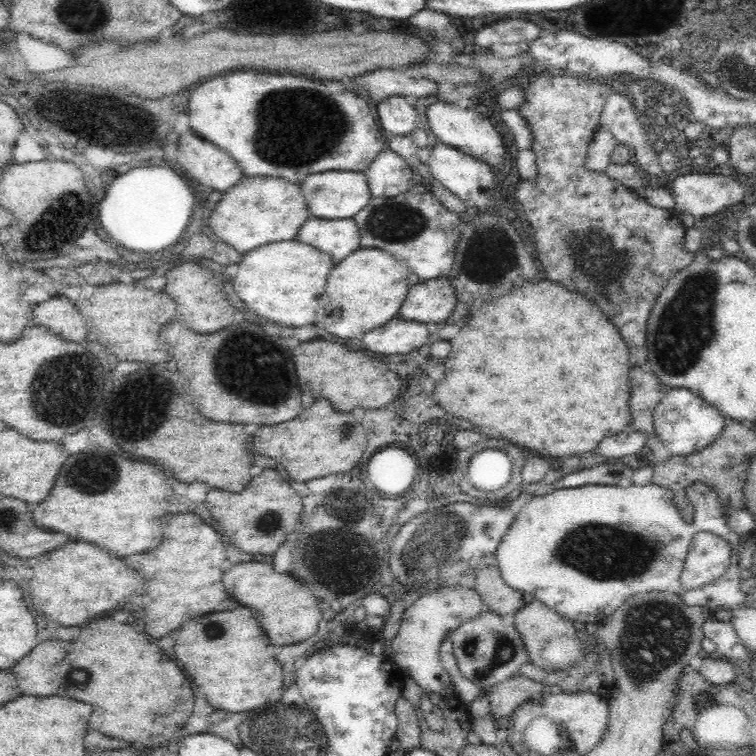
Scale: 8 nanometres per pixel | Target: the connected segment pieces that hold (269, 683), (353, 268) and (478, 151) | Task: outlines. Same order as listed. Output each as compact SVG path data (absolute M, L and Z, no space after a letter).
M248 608L210 612L192 618L176 630L176 644L174 644L174 652L178 660L184 664L192 682L196 682L204 690L206 700L214 708L228 712L254 710L260 704L264 704L274 690L282 688L282 666L278 666L278 662L268 656L266 648L268 648L268 636L264 634L264 630L260 628L260 624L256 622L254 614Z
M360 247L346 256L328 276L324 294L320 296L320 310L316 324L340 338L352 338L360 330L368 332L386 325L399 315L411 286L406 267L390 253L373 248Z
M439 101L426 106L425 112L430 128L440 142L451 147L456 147L460 152L465 152L478 160L482 160L482 162L492 167L494 172L502 169L504 160L506 160L504 157L504 154L506 154L504 140L494 130L494 126L484 116L480 116L476 110L471 108L462 109L452 104Z

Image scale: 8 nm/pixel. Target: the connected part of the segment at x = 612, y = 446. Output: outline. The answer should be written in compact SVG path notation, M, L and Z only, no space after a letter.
M627 429L614 436L606 436L602 444L598 444L598 452L608 459L627 459L629 454L637 453L645 446L647 437L640 432Z

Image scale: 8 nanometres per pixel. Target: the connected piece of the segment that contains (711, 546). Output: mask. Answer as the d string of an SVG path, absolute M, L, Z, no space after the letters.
M697 532L690 542L679 581L685 589L702 586L724 576L731 561L727 540L712 532Z

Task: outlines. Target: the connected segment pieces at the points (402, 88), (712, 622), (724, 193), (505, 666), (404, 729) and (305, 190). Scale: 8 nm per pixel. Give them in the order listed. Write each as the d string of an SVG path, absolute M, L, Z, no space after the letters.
M404 69L370 72L351 81L350 84L367 90L368 94L376 100L376 104L392 95L414 95L418 99L424 98L438 92L444 86L425 78L412 78Z
M709 615L706 622L702 624L704 637L710 638L716 643L716 654L732 663L740 662L744 666L749 666L751 658L747 648L738 638L731 621L722 621Z
M686 172L685 175L679 174L677 178L668 184L668 187L675 200L673 210L676 215L686 212L690 216L694 216L696 220L722 212L726 206L741 202L742 198L751 192L748 183L734 176L711 173Z
M483 606L479 615L468 619L449 636L459 671L468 680L486 689L507 678L514 677L519 668L529 661L526 645L518 633L512 616L502 616Z
M405 695L398 697L395 704L395 715L398 721L395 738L402 749L410 750L421 746L421 728L417 711L418 708L406 699Z
M332 170L332 172L310 174L302 181L301 190L309 208L310 217L326 220L353 218L373 197L364 171L334 172Z

